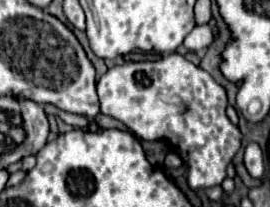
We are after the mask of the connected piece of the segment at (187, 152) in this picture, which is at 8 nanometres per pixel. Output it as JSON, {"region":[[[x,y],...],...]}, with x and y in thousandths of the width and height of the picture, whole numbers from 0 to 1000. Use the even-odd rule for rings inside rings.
{"region":[[[633,256],[581,295],[433,314],[367,382],[359,430],[367,430],[374,546],[456,585],[507,662],[537,681],[611,671],[619,691],[648,700],[648,729],[700,797],[700,836],[693,836],[700,903],[752,913],[752,903],[819,894],[819,874],[841,855],[833,816],[893,710],[893,643],[885,614],[863,604],[833,556],[833,517],[841,517],[833,430],[804,411],[767,343],[715,314],[663,256]]]}

